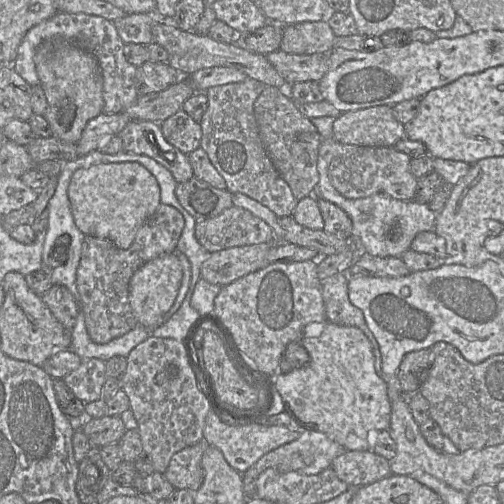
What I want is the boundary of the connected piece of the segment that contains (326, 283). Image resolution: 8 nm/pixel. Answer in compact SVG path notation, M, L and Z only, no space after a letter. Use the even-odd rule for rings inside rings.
M337 273L321 281L321 285L327 321L357 327L366 335L373 348L375 371L383 378L381 352L377 340L368 328L362 311L349 300L348 275Z

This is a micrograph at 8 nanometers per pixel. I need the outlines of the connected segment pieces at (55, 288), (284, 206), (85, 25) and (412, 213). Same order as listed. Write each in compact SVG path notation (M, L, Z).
M53 285L47 292L40 296L55 319L68 330L76 324L80 312L79 303L72 293L62 285Z
M248 77L242 82L209 88L205 92L208 98L208 106L199 122L202 130L200 147L207 153L211 163L224 178L227 184L226 189L230 193L242 193L266 206L278 218L282 218L292 215L298 200L294 197L290 186L275 169L260 139L254 114L254 103L265 87L263 82Z
M57 12L27 31L18 46L17 56L12 66L29 85L40 85L35 65L36 50L44 40L52 38L75 44L97 58L103 76L103 111L105 113L123 112L139 98L135 87L137 67L126 60L123 53L125 44L121 40L114 23L101 16L85 13Z
M327 138L322 140L319 147L317 170L319 173L319 181L316 185L313 195L316 198L322 198L341 208L350 217L352 221L351 237L357 240L358 245L362 252L366 252L372 256L378 257L399 257L409 249L411 249L411 243L415 236L423 231L434 231L437 214L433 212L426 203L420 203L416 200L403 201L392 198L387 194L379 193L374 194L366 198L347 199L339 194L332 186L328 175L328 164L325 161L325 154L331 150L331 145L336 142L334 138Z

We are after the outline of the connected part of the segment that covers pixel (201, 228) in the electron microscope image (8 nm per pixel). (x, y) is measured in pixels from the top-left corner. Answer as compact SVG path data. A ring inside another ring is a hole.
M235 205L213 218L197 221L195 237L209 253L239 246L284 243L276 240L265 221Z

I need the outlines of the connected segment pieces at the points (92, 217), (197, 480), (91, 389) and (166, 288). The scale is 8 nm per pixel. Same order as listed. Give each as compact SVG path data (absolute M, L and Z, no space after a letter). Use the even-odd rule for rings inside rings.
M137 162L97 164L76 170L68 187L71 212L77 228L86 236L129 248L136 233L161 204L156 178Z
M204 440L175 453L163 473L175 489L196 491L204 480L202 456L209 447Z
M98 358L83 360L81 365L63 378L74 395L84 403L102 399L106 380L106 363Z
M177 252L159 256L134 273L129 285L129 303L139 325L154 329L164 323L164 315L176 299L181 280L182 267Z

